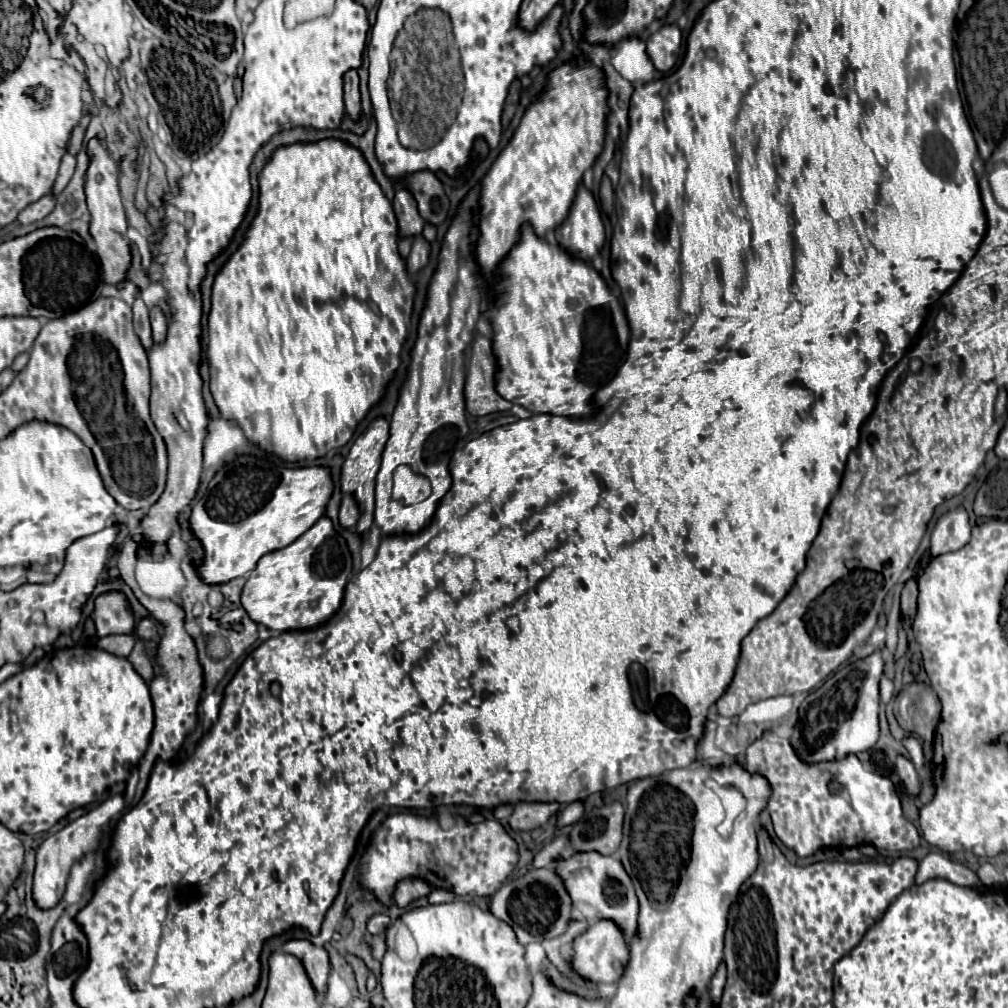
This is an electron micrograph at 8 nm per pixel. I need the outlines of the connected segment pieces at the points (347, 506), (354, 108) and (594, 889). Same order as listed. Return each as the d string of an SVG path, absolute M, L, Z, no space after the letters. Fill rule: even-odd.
M346 493L342 497L340 517L338 519L340 519L342 527L354 527L358 523L358 519L360 519L360 507L358 507L358 503L356 503L356 499L354 499L352 493Z
M348 69L344 73L344 105L352 119L360 115L360 91L358 91L358 73L356 69Z
M574 853L572 857L558 861L556 867L574 901L574 909L578 909L586 919L610 919L626 937L632 937L638 931L638 897L618 859L602 857L600 853Z

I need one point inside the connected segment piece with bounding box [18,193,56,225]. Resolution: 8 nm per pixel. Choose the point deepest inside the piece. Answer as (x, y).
(39, 209)

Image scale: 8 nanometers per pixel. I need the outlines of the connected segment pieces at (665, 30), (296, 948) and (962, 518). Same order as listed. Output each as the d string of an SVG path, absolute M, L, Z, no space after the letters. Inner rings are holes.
M664 25L648 37L646 53L658 71L668 73L678 61L680 45L682 45L680 29L676 25Z
M290 939L290 941L286 941L282 945L282 951L290 953L290 955L296 955L302 961L302 965L304 965L304 969L306 969L312 985L314 985L314 989L322 997L324 991L326 991L328 973L330 973L330 959L328 959L326 949L324 947L316 947L308 939Z
M956 507L948 513L944 513L934 531L932 531L932 545L930 553L932 557L958 551L970 541L970 521L968 521L968 511L964 507Z

